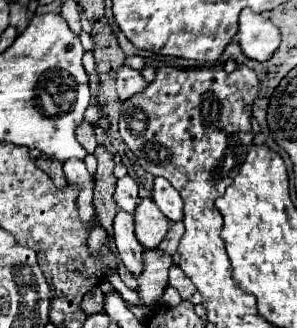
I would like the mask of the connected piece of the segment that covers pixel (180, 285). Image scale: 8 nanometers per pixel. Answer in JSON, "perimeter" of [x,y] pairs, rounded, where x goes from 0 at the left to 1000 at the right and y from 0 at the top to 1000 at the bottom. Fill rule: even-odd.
{"perimeter":[[[579,808],[572,820],[572,875],[586,875],[613,912],[646,918],[646,930],[673,930],[680,905],[667,893],[667,881],[653,875],[653,863],[613,832],[613,820],[599,808]]]}

